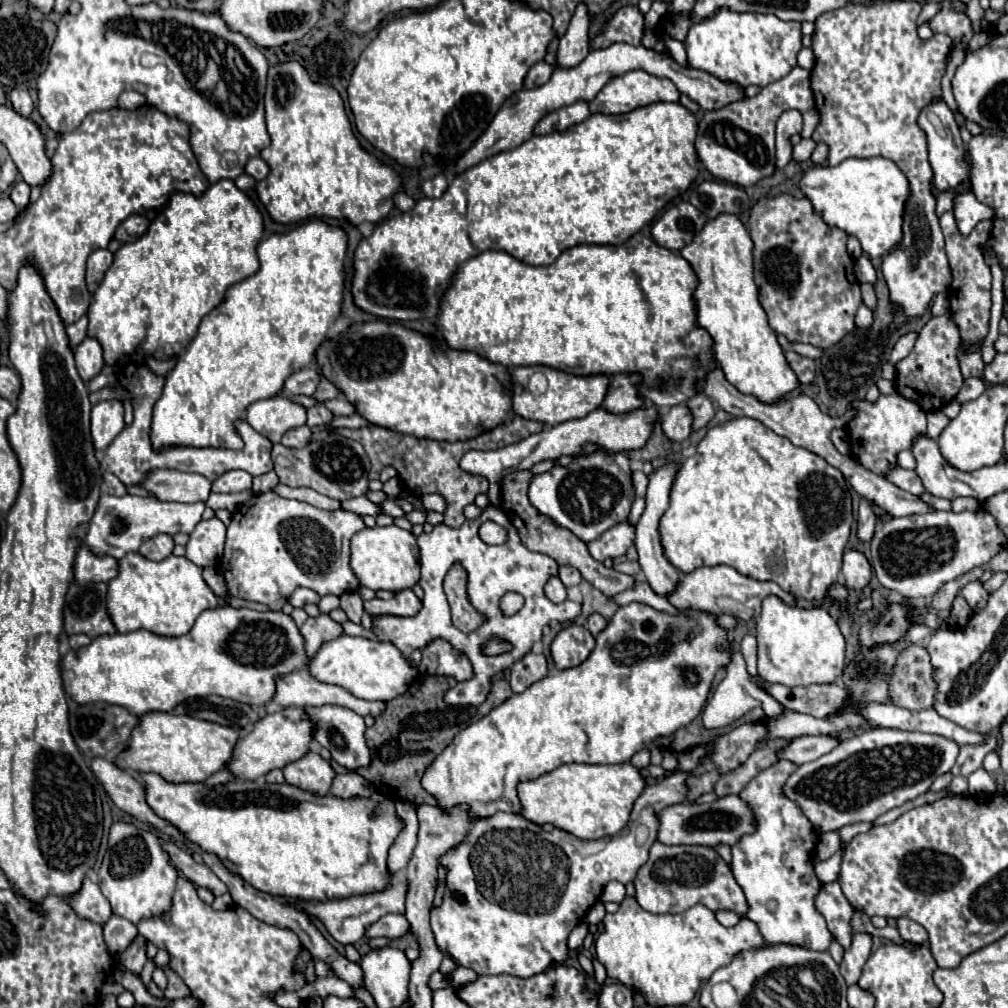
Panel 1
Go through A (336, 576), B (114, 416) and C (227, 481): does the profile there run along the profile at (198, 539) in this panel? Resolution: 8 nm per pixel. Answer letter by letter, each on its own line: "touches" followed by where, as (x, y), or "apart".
A: touches (224, 545)
B: apart
C: apart

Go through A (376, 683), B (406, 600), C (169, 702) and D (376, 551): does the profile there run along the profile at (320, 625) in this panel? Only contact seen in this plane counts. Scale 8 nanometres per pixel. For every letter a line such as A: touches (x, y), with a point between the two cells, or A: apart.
A: touches (325, 643)
B: apart
C: touches (304, 642)
D: apart

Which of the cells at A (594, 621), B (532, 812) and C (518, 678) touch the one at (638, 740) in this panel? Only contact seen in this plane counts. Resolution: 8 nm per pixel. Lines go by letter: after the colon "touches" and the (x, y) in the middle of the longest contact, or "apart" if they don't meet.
A: touches (602, 629)
B: touches (558, 767)
C: touches (530, 685)

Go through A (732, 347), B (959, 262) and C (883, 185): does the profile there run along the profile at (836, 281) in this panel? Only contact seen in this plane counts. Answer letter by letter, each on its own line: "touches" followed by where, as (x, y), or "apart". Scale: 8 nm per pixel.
A: touches (756, 285)
B: apart
C: touches (823, 218)

